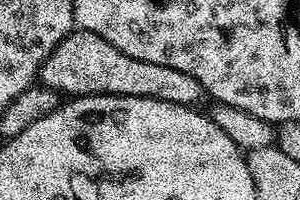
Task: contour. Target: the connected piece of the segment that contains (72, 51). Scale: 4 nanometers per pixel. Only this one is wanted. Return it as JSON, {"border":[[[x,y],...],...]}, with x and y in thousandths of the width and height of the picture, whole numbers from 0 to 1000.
{"border":[[[243,150],[163,270],[137,330],[133,410],[217,485],[260,475],[420,475],[423,485],[503,485],[530,505],[570,505],[583,525],[657,535],[687,455],[627,365],[597,365],[557,325],[513,325],[503,305],[463,305],[463,285],[423,285],[410,245],[383,245],[370,205],[343,205],[300,155]]]}

